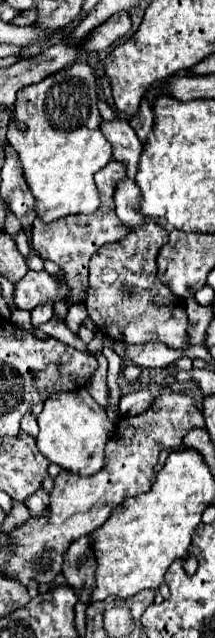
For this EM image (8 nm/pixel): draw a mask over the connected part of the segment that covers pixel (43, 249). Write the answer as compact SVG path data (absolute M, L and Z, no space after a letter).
M112 159L108 163L108 167L100 169L94 179L96 179L96 187L100 191L100 207L96 213L92 215L78 215L74 217L62 217L62 219L56 219L52 223L44 223L42 219L36 219L34 221L34 227L32 227L32 247L36 249L36 253L42 257L42 259L50 259L54 261L62 271L64 271L64 279L68 281L72 293L68 297L68 303L78 303L78 301L84 301L86 297L86 289L88 289L88 261L90 257L106 243L112 243L112 241L120 241L124 239L130 229L116 217L114 213L114 191L116 191L116 183L120 183L120 179L126 177L126 167L124 163L116 163L116 159Z

